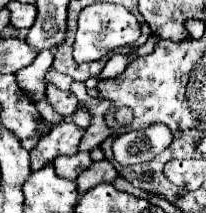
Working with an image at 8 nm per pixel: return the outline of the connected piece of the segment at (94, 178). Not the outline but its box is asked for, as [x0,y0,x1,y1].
[76,158,118,194]

